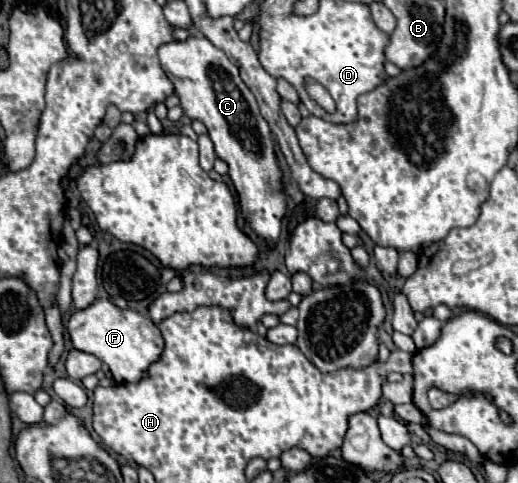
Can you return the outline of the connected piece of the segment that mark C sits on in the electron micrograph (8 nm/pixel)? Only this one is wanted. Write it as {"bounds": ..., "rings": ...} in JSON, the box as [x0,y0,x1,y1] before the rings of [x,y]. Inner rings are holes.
{"bounds":[158,36,286,246],"rings":[[[190,36],[186,40],[162,44],[158,56],[166,76],[180,96],[184,114],[206,124],[218,158],[230,166],[230,178],[236,186],[240,206],[254,232],[266,238],[270,246],[276,244],[280,236],[280,220],[286,212],[286,198],[280,182],[282,172],[274,156],[274,138],[268,122],[260,116],[256,98],[242,82],[238,68],[204,36]]]}

